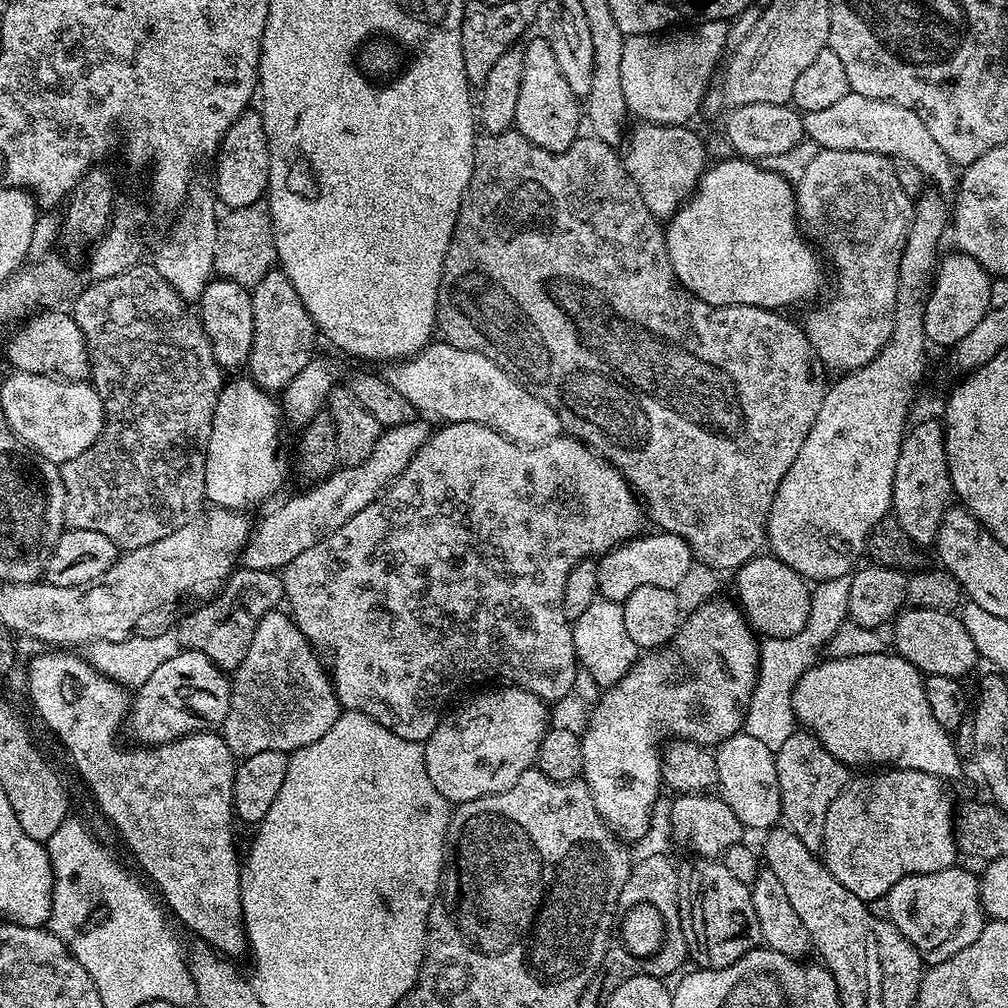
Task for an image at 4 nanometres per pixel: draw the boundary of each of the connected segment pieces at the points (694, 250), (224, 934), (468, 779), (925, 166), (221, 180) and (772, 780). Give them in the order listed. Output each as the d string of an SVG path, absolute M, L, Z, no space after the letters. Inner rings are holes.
M731 159L721 164L713 163L701 176L696 191L667 221L664 241L676 281L687 292L702 298L702 302L714 306L749 304L788 310L784 308L818 295L824 284L824 268L820 265L817 249L806 239L798 223L793 185L763 163L751 159Z
M44 650L41 656L36 656L28 664L28 696L36 706L37 712L44 718L45 724L64 743L69 754L72 755L72 762L76 766L77 772L84 779L86 787L92 791L94 799L100 803L100 810L105 818L116 827L118 835L124 839L126 847L132 851L134 859L140 863L139 871L158 889L167 911L173 917L177 916L190 931L196 935L203 943L209 944L217 952L228 958L236 958L240 951L245 951L246 937L244 934L244 915L242 914L242 898L240 897L240 869L242 867L241 857L236 857L236 840L232 837L232 824L234 825L234 809L232 806L232 787L236 777L236 766L238 759L228 747L227 742L219 731L209 730L207 732L192 732L188 736L183 736L177 740L171 740L169 744L157 744L155 746L131 746L123 748L116 744L116 731L121 731L125 723L130 707L130 692L123 684L114 682L109 676L103 676L97 668L87 659L75 656L72 650Z
M496 687L500 688L482 693L457 712L449 711L423 741L426 774L449 805L510 790L524 771L535 765L540 743L550 727L549 705L525 688Z
M849 90L846 98L825 106L822 110L803 113L803 135L815 142L817 149L854 150L869 152L879 156L906 158L918 170L922 170L925 181L928 181L941 196L948 198L958 187L958 168L951 158L938 146L938 141L926 130L926 122L889 100L866 98ZM933 183L933 184L932 184Z
M259 111L244 112L232 123L230 130L226 130L224 141L220 143L220 151L216 153L214 163L216 163L214 192L225 209L250 206L265 199L268 190L270 150Z
M745 732L728 736L714 752L718 770L718 792L745 829L767 831L781 819L781 790L778 786L775 751Z

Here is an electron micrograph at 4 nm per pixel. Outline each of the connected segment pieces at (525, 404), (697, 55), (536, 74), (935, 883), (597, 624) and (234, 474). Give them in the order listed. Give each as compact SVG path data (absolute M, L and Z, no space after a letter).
M432 342L415 356L389 363L385 368L388 369L383 369L382 374L390 386L400 391L417 413L425 417L437 416L440 422L454 424L478 422L525 446L545 444L561 435L560 419L549 404L542 402L542 398L525 388L515 376L508 375L493 360L477 352Z
M707 18L696 23L681 27L684 28L681 32L664 30L659 34L629 36L625 39L622 46L622 94L631 115L640 116L636 118L649 124L687 125L691 121L688 119L696 111L698 113L701 111L704 96L713 83L712 75L715 74L716 67L718 67L718 72L725 59L724 46L726 38L729 39L730 36L730 24L726 20L709 20Z
M539 34L533 36L533 40L529 44L525 43L523 45L524 69L522 70L522 84L518 89L518 106L516 107L514 128L530 142L534 142L534 146L542 146L542 150L564 152L581 135L582 104L574 94L574 90L570 90L566 78L562 78L562 70L554 59L554 50L550 50L550 42L546 42L544 37Z
M953 866L946 870L938 870L930 874L918 874L917 876L907 876L902 878L888 891L886 897L888 901L887 919L891 920L892 925L909 940L918 950L918 954L929 965L942 962L946 958L954 958L958 950L966 950L978 934L982 934L986 917L984 908L980 904L980 881L977 873L967 872L961 866Z
M597 598L590 607L571 625L572 649L576 651L579 667L588 671L588 676L600 687L600 690L613 688L632 668L638 659L636 644L626 631L626 622L622 618L623 604Z
M250 378L229 379L218 394L206 450L204 495L217 508L247 509L247 504L268 500L284 484L288 468L279 456L280 444L274 437L280 432L282 408L275 395L257 386Z

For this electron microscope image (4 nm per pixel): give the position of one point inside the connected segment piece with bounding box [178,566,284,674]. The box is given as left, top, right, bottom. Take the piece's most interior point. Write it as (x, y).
(221, 627)

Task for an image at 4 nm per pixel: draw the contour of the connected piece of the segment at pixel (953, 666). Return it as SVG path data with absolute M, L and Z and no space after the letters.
M909 607L895 617L895 624L896 629L892 632L896 639L895 651L910 661L921 674L964 678L976 662L978 663L973 639L966 632L961 617L951 611Z

